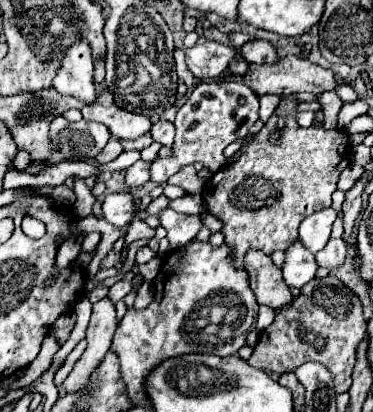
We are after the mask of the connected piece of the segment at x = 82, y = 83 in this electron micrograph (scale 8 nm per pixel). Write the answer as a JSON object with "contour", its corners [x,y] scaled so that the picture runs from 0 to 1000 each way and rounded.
{"contour":[[[217,97],[180,117],[180,136],[142,194],[142,214],[228,252],[260,248],[255,204],[249,204],[249,146],[233,102]]]}

